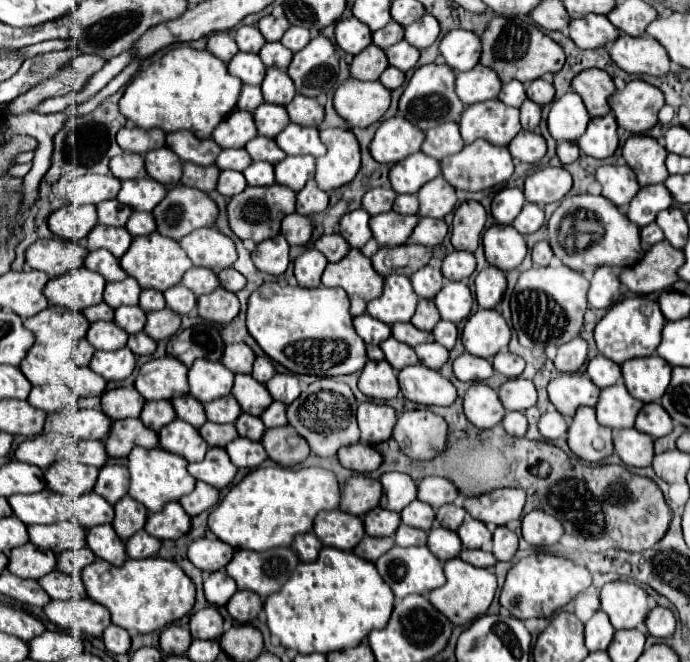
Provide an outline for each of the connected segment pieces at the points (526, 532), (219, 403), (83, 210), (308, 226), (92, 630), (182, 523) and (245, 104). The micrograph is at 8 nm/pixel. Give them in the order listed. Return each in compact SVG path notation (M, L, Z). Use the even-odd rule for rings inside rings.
M533 510L523 518L523 538L533 544L533 546L551 546L557 544L561 534L563 534L563 526L555 516L549 516L547 512L541 510Z
M229 394L225 398L217 398L217 400L209 402L209 404L205 404L205 412L207 412L207 420L209 422L227 424L227 422L235 422L237 420L237 416L241 414L241 406Z
M81 204L59 208L57 212L53 212L53 216L49 216L49 230L59 238L81 242L97 224L96 205Z
M295 212L283 218L281 234L287 238L291 246L305 246L311 240L311 232L313 232L313 224L307 216Z
M89 598L65 600L65 602L49 600L49 604L43 610L47 618L59 628L63 630L81 628L91 636L101 636L103 630L111 624L109 610L97 602L91 602Z
M169 502L163 506L163 510L149 514L145 524L145 530L159 540L181 538L183 534L189 532L189 528L191 518L187 516L187 512L181 508L179 502Z
M247 84L247 86L243 86L243 88L241 88L241 96L239 96L237 108L239 108L239 110L253 112L261 102L263 102L261 88L259 88L259 86L249 86L249 84Z

